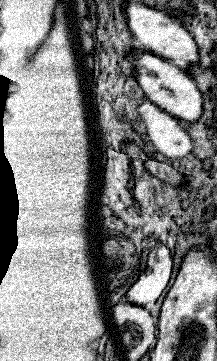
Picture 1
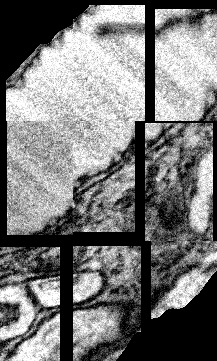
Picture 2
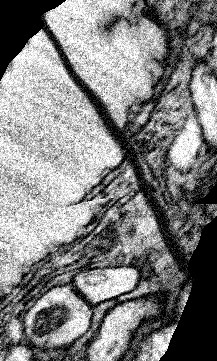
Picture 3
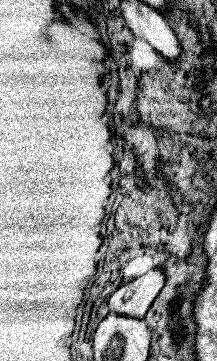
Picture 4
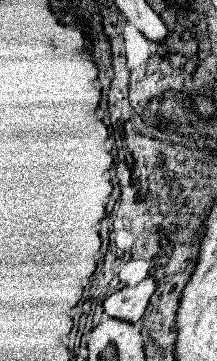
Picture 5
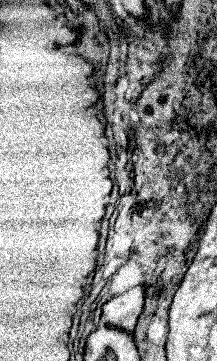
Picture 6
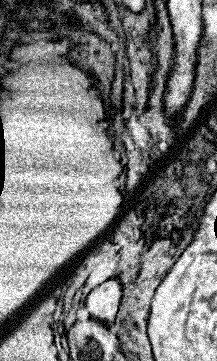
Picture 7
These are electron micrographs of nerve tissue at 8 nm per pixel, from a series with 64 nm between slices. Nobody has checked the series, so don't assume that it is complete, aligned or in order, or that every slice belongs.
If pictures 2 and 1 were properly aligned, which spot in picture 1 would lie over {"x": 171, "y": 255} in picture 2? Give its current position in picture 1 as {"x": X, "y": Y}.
{"x": 197, "y": 211}

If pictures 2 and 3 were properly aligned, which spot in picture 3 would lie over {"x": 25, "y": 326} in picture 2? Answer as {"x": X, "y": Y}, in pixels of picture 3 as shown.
{"x": 88, "y": 323}

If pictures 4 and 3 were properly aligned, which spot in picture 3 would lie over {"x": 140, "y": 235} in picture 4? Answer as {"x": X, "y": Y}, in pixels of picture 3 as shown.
{"x": 127, "y": 237}

